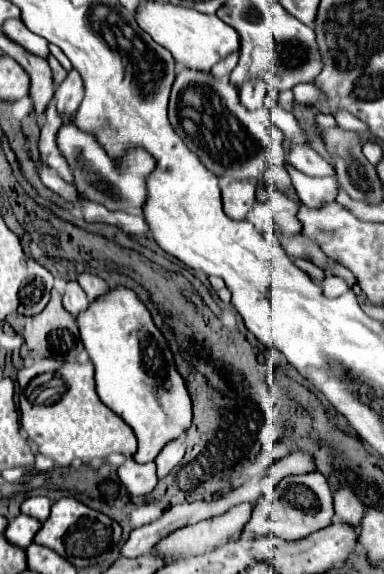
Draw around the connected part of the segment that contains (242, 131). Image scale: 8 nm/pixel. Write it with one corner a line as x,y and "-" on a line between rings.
180,70
176,76
176,82
172,86
170,106
168,106
170,124
176,130
176,134
184,140
184,144
200,158
200,162
218,178
230,178
230,180
250,180
256,178
254,170
250,170
250,162
254,162
266,148
278,140
276,128
270,120
268,110
260,108
250,112
240,104
238,90
224,78
214,78
210,72
198,72
198,70

